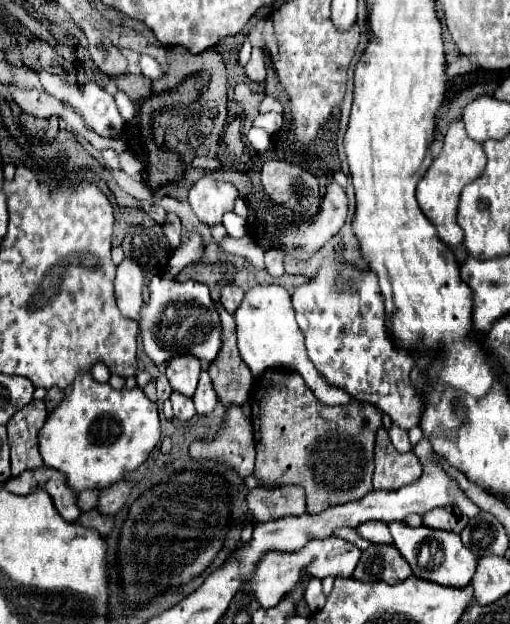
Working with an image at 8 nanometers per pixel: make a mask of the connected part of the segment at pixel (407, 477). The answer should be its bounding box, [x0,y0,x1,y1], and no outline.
[373,427,421,491]

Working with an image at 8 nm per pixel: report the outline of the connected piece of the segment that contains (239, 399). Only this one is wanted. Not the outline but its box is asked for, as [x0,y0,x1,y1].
[207,309,255,405]

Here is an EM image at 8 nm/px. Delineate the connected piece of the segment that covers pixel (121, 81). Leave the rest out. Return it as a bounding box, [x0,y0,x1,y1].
[117,73,151,101]

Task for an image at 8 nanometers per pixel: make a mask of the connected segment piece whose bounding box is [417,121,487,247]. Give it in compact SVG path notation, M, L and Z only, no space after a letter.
M455 121L451 123L443 139L443 151L439 159L433 161L431 169L425 173L425 177L417 185L417 201L419 201L419 207L423 207L421 211L435 225L437 237L449 247L459 245L463 241L463 233L461 229L457 229L457 205L459 205L461 191L465 185L481 177L485 165L487 165L487 157L483 147L467 135L463 121Z

